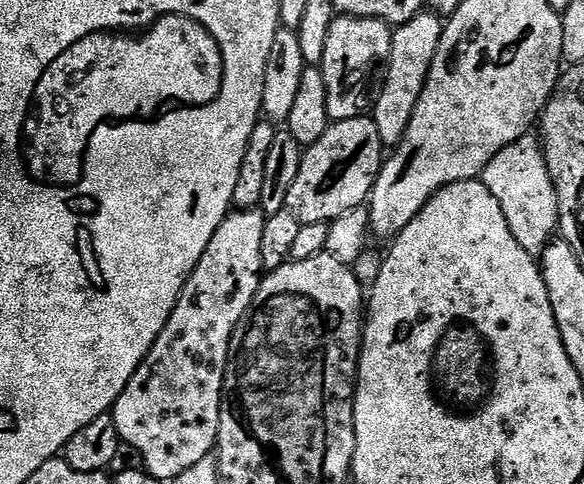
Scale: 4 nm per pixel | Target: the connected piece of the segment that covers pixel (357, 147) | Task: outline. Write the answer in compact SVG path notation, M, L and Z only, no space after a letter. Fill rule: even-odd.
M372 115L356 116L330 123L329 128L319 138L319 142L308 145L304 149L299 166L299 174L291 185L291 194L287 194L286 209L295 214L302 224L329 224L335 218L347 214L347 210L362 207L368 201L381 172L383 163L383 145L379 138L379 126L375 126Z

